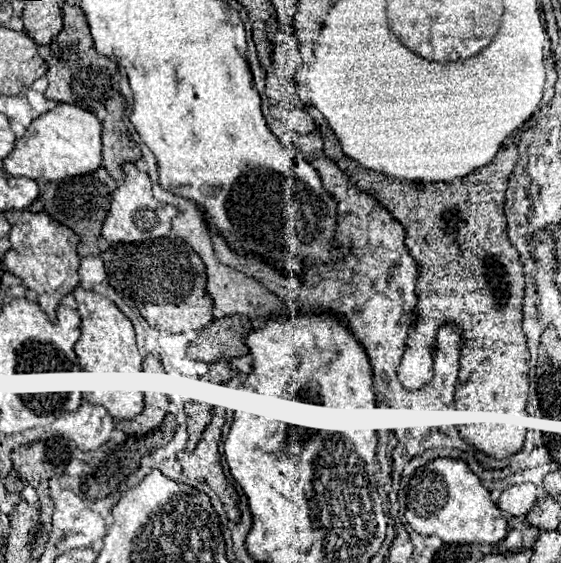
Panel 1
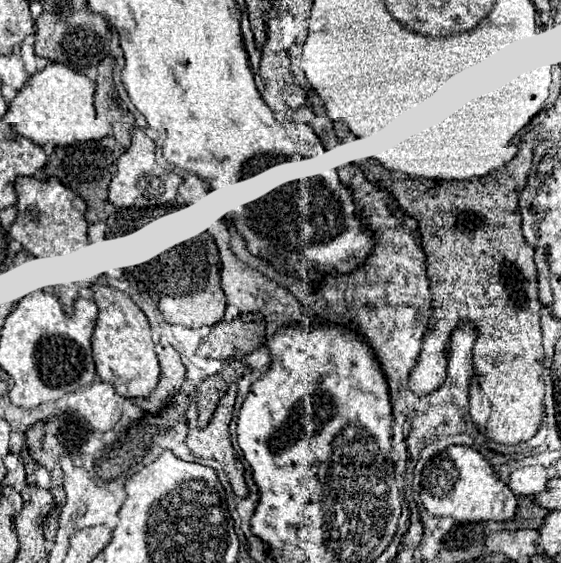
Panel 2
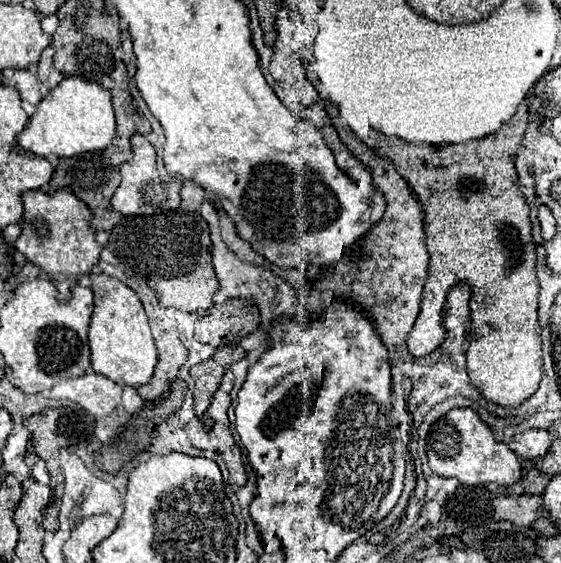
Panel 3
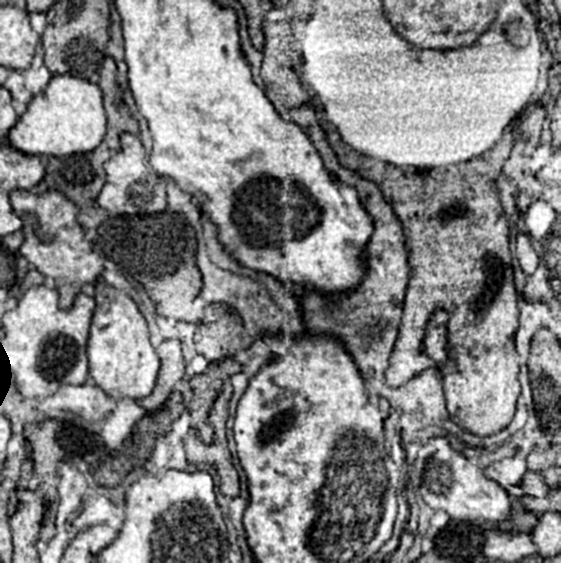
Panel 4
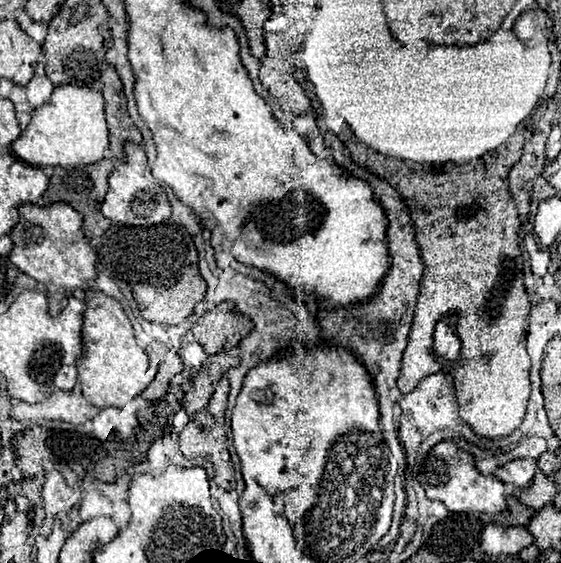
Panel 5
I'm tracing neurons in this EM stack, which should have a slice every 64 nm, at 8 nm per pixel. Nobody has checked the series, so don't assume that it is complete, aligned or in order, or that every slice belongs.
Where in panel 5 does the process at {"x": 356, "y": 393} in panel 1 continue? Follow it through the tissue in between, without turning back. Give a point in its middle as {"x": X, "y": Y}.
{"x": 319, "y": 494}

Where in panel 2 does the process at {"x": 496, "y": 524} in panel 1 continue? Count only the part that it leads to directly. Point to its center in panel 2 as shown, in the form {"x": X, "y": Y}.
{"x": 458, "y": 482}

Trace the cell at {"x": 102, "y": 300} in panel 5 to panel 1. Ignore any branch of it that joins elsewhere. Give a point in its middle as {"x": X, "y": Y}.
{"x": 109, "y": 360}

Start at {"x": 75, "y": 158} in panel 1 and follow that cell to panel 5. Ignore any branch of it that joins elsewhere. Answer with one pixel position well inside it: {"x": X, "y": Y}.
{"x": 69, "y": 130}

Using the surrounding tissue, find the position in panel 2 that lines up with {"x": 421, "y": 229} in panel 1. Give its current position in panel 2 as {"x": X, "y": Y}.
{"x": 436, "y": 226}

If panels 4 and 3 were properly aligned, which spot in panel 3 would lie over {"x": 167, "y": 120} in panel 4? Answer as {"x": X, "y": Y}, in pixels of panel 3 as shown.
{"x": 178, "y": 119}

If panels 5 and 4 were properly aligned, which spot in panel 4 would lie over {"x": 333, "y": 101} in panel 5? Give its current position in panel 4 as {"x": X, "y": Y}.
{"x": 331, "y": 91}

